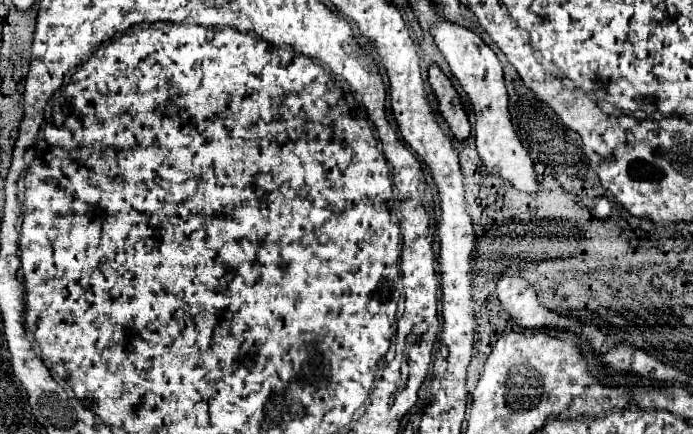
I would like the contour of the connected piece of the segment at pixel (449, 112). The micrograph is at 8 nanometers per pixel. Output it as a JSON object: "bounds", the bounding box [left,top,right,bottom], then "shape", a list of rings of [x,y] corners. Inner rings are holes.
{"bounds":[428,64,470,140],"shape":[[[430,64],[428,80],[430,80],[430,86],[436,94],[438,110],[442,114],[442,118],[446,120],[446,124],[450,126],[452,134],[460,140],[468,138],[470,136],[470,124],[468,124],[468,116],[464,112],[464,106],[460,102],[460,96],[456,92],[456,88],[452,86],[452,82],[446,78],[446,74],[440,70],[438,64]]]}

